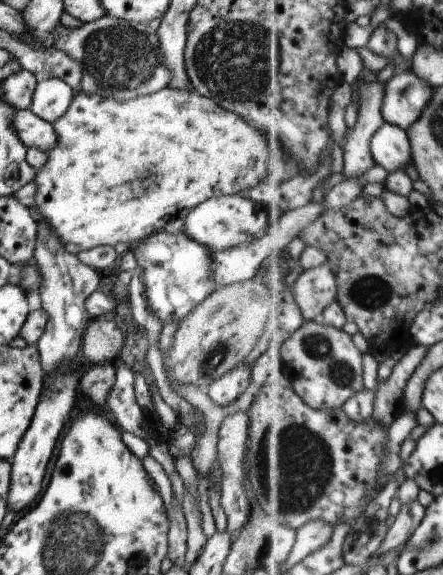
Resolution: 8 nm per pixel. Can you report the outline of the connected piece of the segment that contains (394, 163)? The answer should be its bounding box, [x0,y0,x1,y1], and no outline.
[372,122,415,173]

